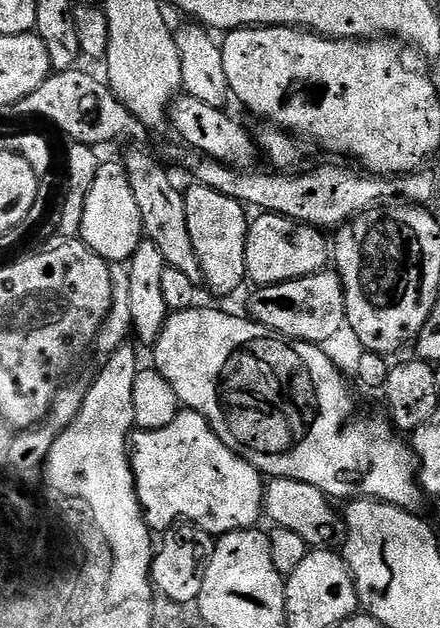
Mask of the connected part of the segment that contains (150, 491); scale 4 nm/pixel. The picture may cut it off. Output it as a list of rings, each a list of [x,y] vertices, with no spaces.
[[[182,408],[177,417],[167,423],[167,427],[134,432],[129,461],[133,465],[137,498],[145,511],[145,521],[150,530],[164,531],[176,526],[179,519],[184,519],[188,524],[197,525],[205,533],[220,535],[240,529],[252,529],[258,524],[257,520],[262,520],[266,487],[262,473],[235,451],[228,449],[219,435],[215,435],[207,419],[203,419],[203,415],[193,409]]]

